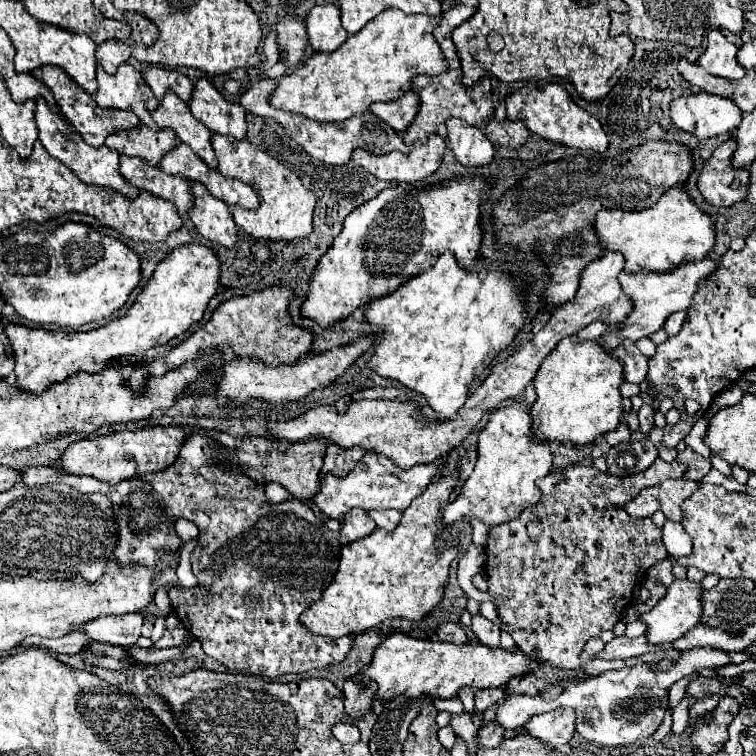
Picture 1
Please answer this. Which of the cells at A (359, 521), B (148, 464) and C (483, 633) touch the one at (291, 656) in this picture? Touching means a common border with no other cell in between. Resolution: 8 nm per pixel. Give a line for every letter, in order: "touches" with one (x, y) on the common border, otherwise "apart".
A: touches (339, 538)
B: touches (169, 465)
C: apart

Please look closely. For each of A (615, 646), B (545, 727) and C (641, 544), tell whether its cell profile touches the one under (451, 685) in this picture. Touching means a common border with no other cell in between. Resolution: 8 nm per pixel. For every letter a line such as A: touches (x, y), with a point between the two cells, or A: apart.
A: apart
B: apart
C: touches (524, 653)

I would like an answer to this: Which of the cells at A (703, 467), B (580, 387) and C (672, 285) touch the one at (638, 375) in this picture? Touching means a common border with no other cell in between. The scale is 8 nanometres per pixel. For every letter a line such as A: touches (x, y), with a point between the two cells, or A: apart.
A: apart
B: touches (620, 363)
C: touches (622, 342)

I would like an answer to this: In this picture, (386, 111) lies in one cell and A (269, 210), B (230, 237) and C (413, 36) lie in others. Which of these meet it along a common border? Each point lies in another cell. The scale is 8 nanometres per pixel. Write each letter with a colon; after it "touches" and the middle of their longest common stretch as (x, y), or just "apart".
A: apart
B: apart
C: touches (389, 101)

